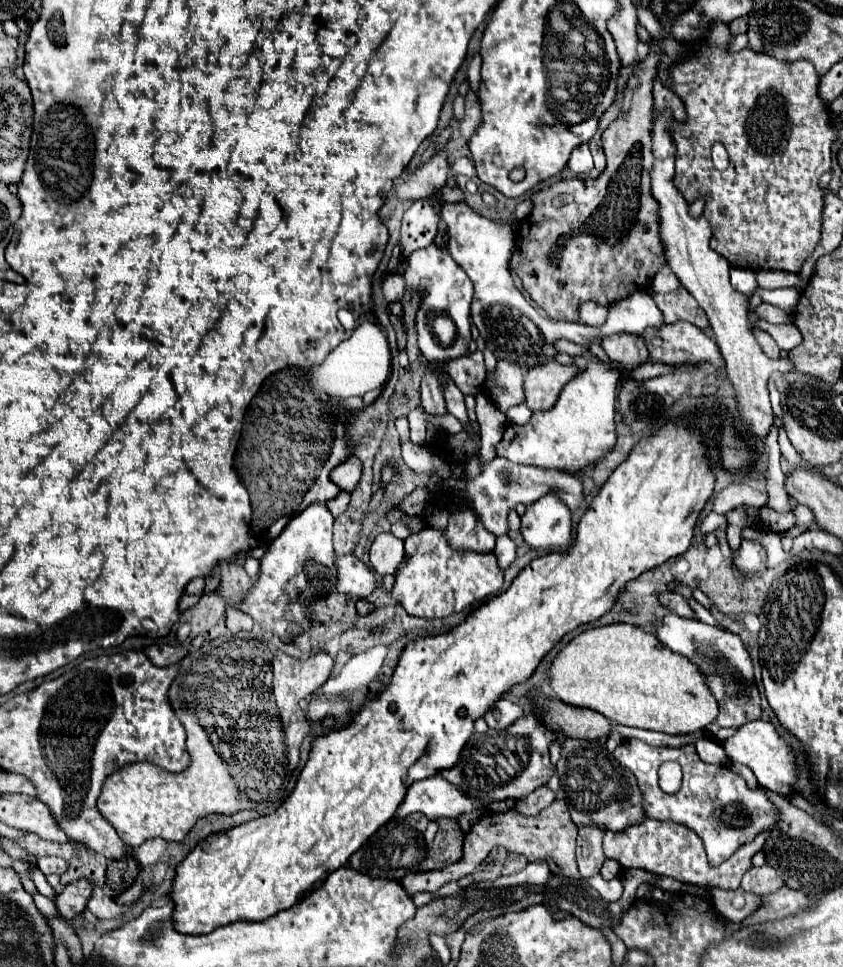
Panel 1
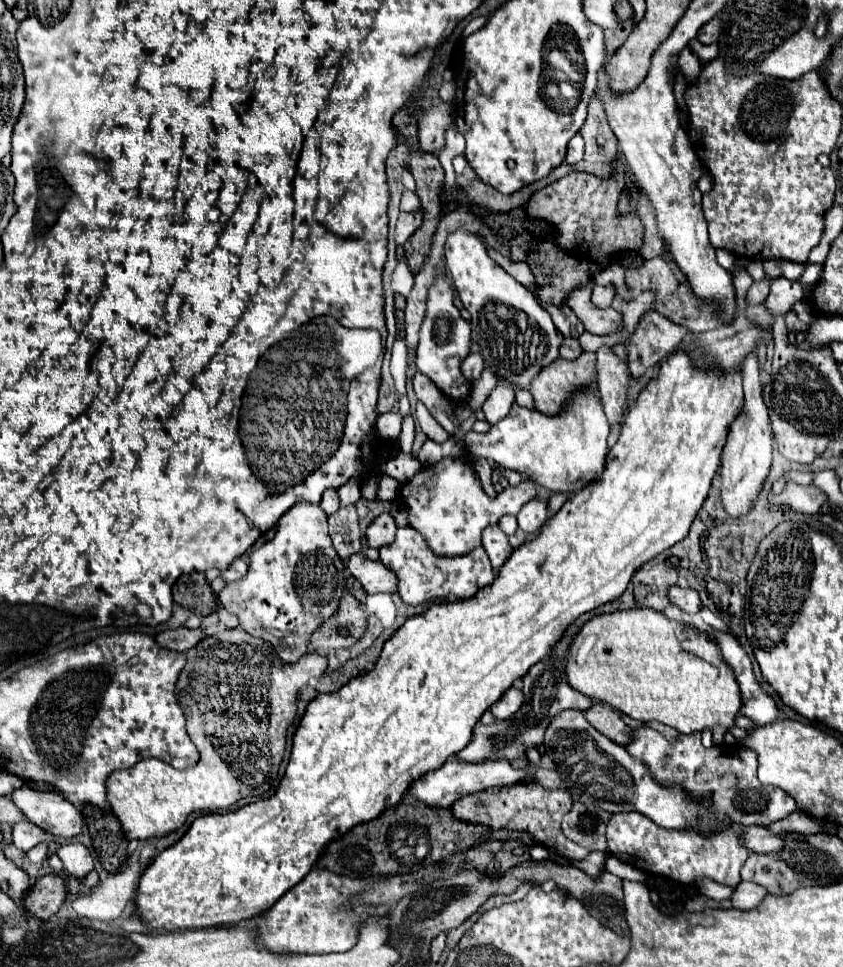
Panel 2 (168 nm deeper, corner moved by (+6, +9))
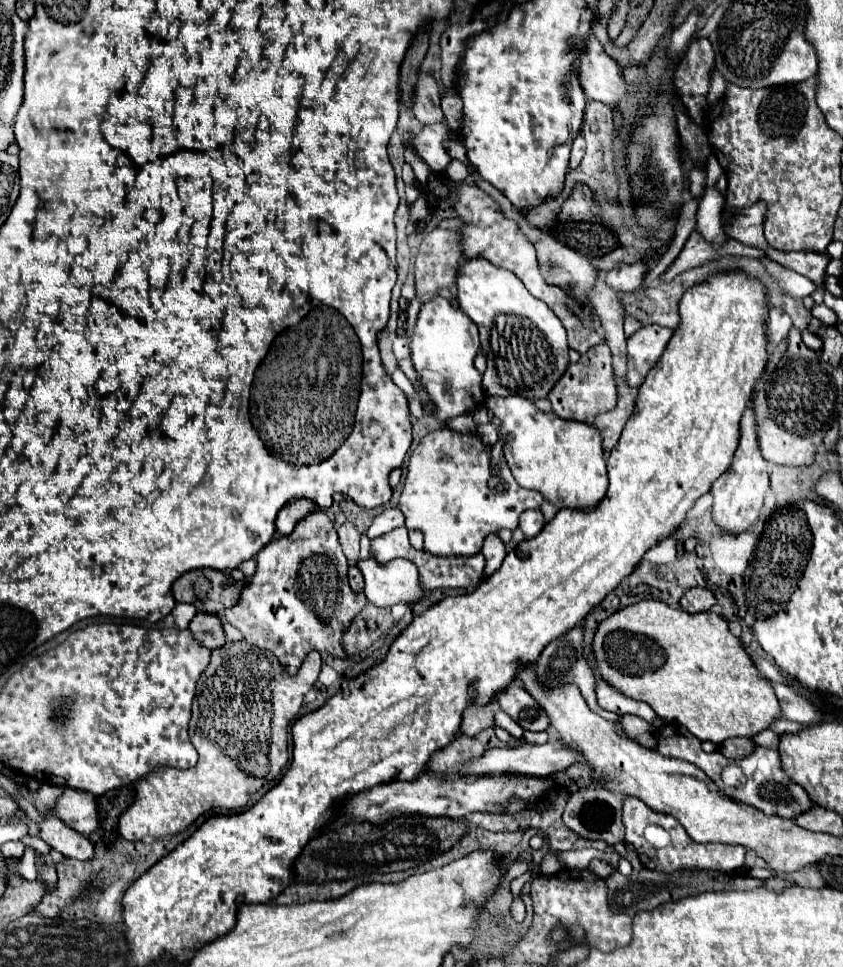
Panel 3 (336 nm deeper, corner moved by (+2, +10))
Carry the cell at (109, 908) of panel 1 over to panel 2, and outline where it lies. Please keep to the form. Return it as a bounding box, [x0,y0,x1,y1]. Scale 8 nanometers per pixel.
[56,843,94,881]

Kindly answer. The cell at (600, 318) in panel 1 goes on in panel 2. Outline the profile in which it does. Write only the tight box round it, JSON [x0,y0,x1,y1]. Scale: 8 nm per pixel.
[592,285,616,309]

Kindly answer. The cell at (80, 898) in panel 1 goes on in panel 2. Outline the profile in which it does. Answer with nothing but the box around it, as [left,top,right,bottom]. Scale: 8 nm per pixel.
[24,875,66,921]

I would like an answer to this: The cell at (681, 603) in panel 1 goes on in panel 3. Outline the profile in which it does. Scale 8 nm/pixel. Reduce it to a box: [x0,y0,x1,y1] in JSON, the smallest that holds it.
[680,588,716,612]

